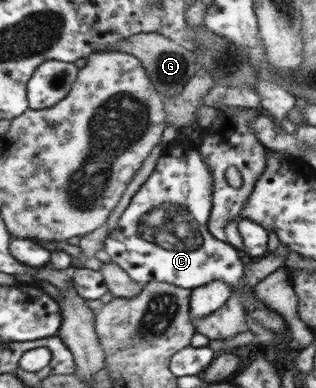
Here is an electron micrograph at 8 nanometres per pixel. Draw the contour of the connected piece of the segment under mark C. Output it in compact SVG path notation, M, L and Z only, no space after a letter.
M175 139L164 149L153 173L121 213L117 227L106 237L104 250L139 283L159 281L180 288L198 288L221 279L231 286L231 294L235 294L245 288L246 259L238 249L209 233L212 207L211 169L194 141Z

